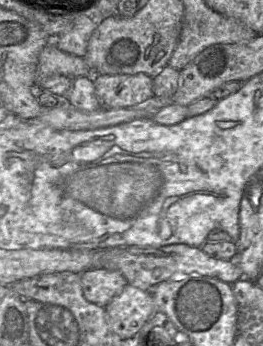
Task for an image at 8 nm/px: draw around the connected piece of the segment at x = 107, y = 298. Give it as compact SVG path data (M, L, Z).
M89 269L81 274L81 285L86 300L104 308L127 284L127 279L116 270Z

